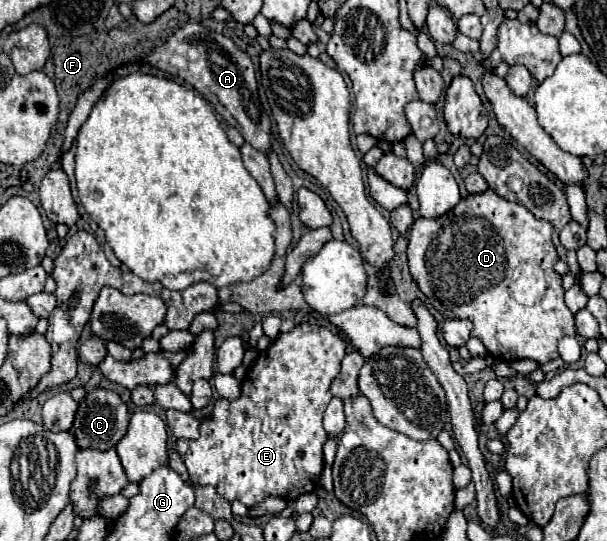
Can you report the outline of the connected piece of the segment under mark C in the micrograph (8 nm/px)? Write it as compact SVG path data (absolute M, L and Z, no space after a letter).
M94 389L94 391L90 391L90 393L80 401L80 407L78 407L78 411L76 411L74 425L72 425L72 431L74 431L74 435L76 435L78 447L80 447L80 449L92 447L92 449L98 449L98 451L106 451L106 449L116 447L116 443L118 443L118 441L124 437L124 433L126 433L128 419L130 419L128 407L126 407L126 403L120 399L118 393L108 391L108 389Z

